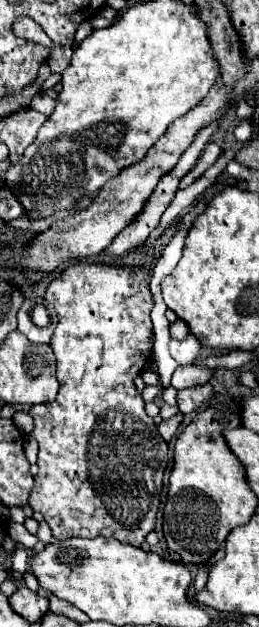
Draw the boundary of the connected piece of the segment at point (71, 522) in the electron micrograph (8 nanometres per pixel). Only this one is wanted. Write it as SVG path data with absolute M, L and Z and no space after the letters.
M157 258L143 270L129 270L129 268L117 268L117 266L103 266L103 264L83 264L77 262L73 268L67 268L65 272L61 272L57 278L51 280L51 284L47 286L45 292L45 300L49 304L55 306L57 314L59 314L59 324L51 336L51 348L55 352L57 358L57 380L59 380L59 394L55 398L55 402L51 404L35 404L29 414L35 420L35 428L31 432L31 436L39 442L39 474L35 476L35 486L31 490L29 496L29 504L33 510L39 510L45 518L45 522L49 524L49 528L53 530L53 536L59 540L67 540L73 536L107 536L107 538L115 538L119 542L131 544L135 548L139 548L145 542L145 536L155 528L155 514L159 508L159 494L161 494L161 484L163 484L163 472L167 468L167 442L161 438L161 434L157 432L157 426L153 422L153 418L147 416L145 408L143 408L143 398L139 396L141 392L135 388L133 378L143 372L147 368L147 364L151 362L151 332L153 332L153 324L151 324L151 308L153 308L153 296L149 292L149 278L151 278L151 268L157 262Z

